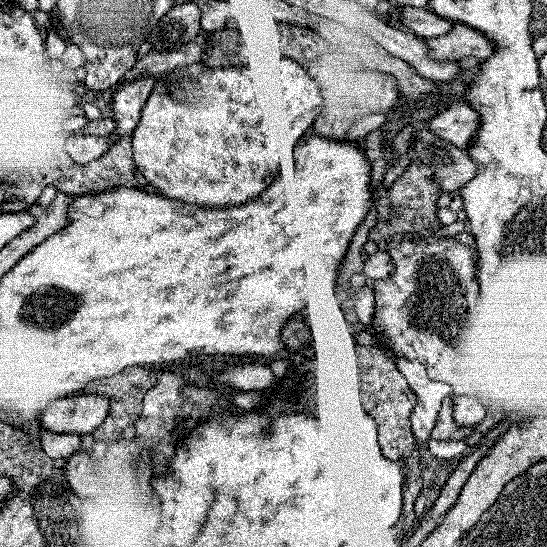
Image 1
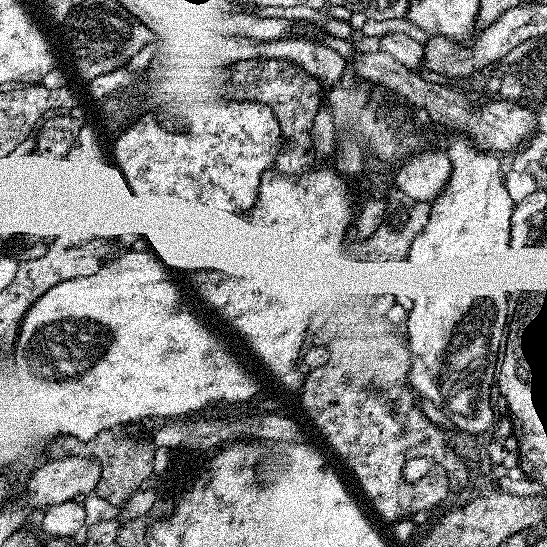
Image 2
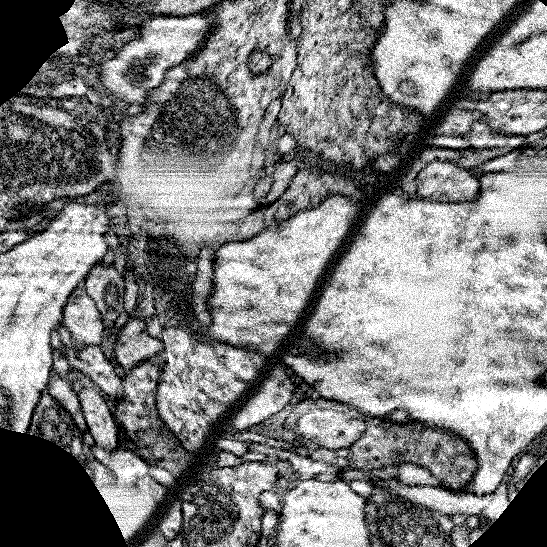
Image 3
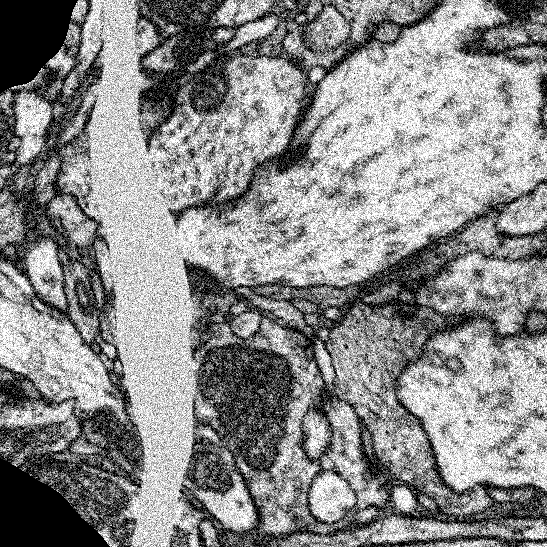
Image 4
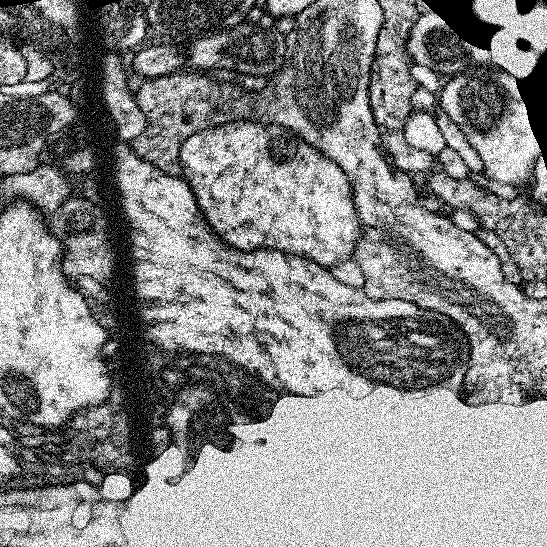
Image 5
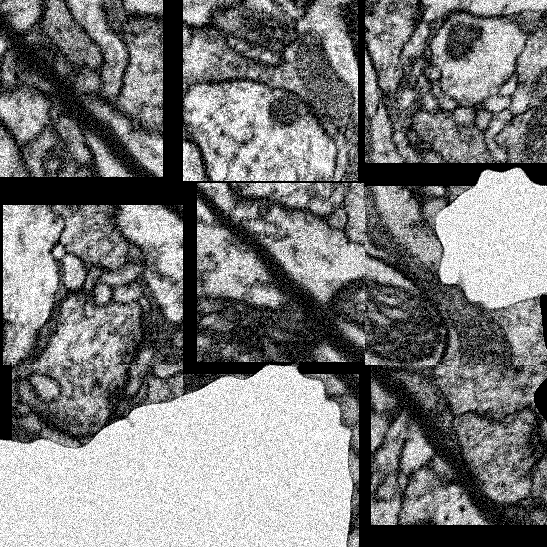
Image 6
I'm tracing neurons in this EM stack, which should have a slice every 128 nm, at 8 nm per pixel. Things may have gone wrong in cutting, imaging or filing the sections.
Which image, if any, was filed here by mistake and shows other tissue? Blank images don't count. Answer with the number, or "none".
none

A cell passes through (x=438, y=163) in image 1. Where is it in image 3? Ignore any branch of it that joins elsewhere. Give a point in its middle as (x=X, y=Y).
(x=105, y=287)

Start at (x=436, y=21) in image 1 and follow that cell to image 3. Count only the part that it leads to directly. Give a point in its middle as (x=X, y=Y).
(x=64, y=393)

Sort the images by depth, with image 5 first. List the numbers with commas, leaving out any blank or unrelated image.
5, 6, 2, 1, 4, 3

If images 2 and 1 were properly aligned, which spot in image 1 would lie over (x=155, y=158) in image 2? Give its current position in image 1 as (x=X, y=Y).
(x=180, y=141)

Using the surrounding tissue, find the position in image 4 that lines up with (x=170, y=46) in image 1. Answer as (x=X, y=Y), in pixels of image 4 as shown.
(x=189, y=58)

